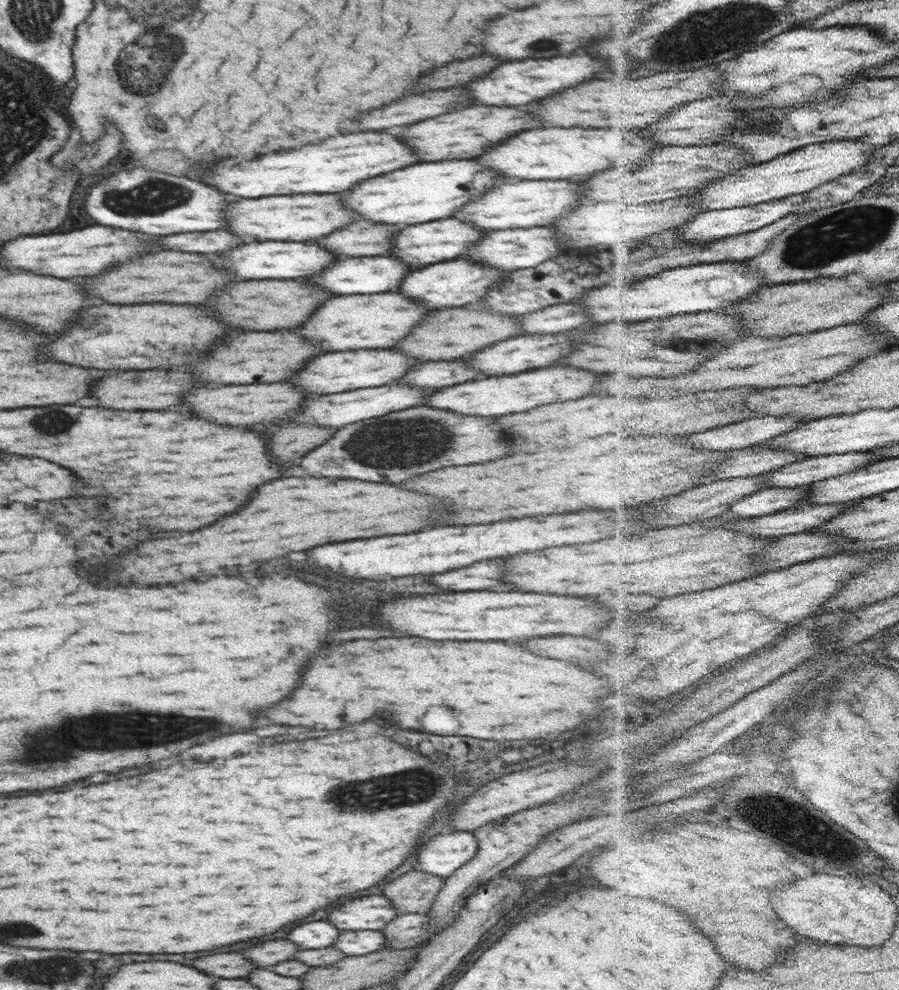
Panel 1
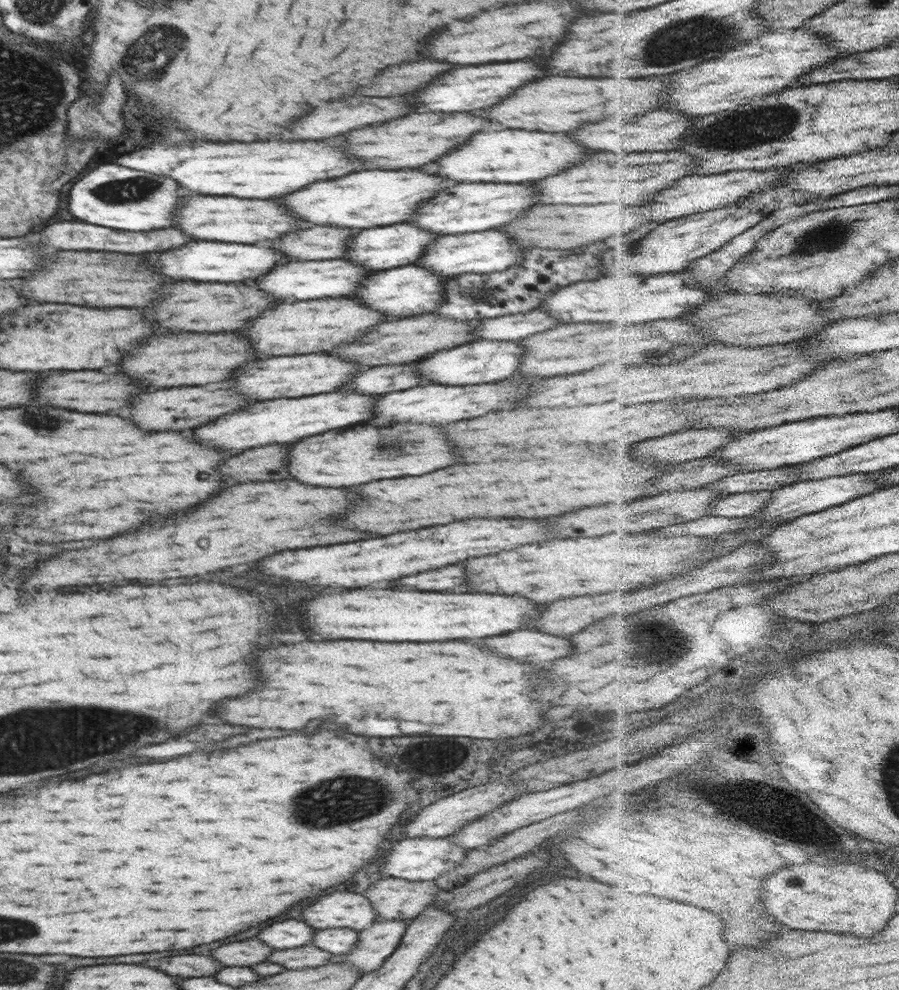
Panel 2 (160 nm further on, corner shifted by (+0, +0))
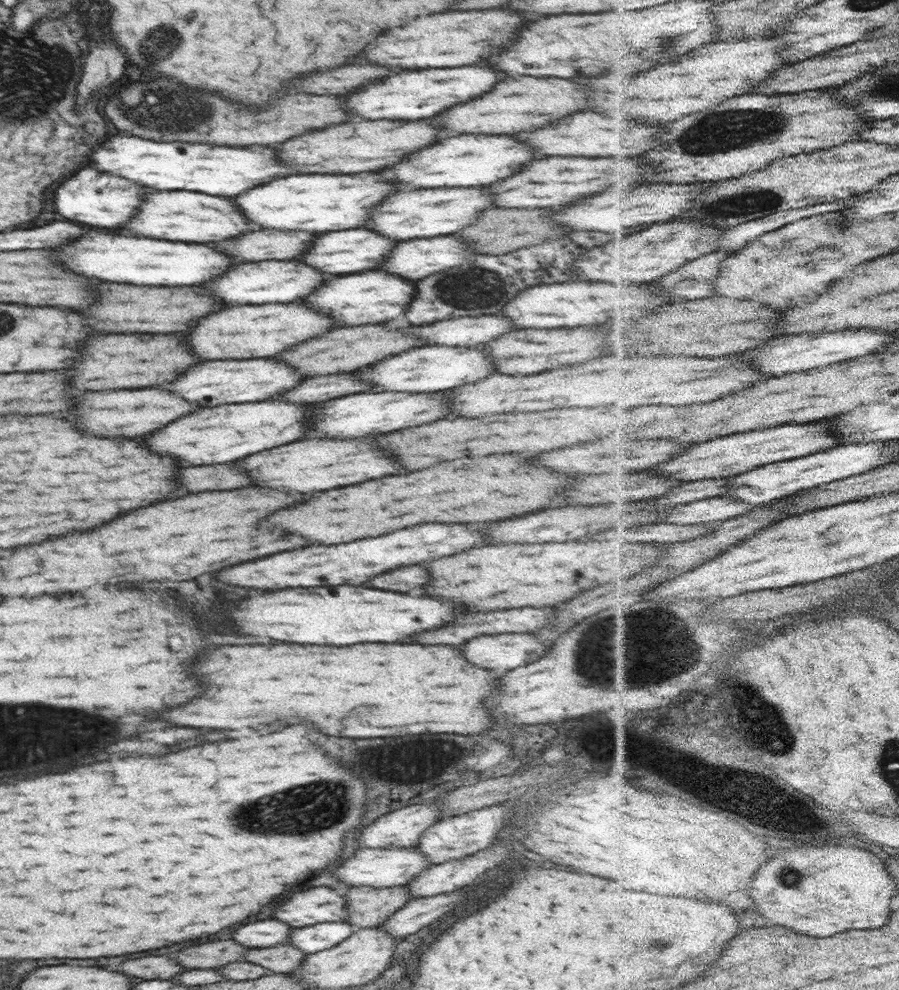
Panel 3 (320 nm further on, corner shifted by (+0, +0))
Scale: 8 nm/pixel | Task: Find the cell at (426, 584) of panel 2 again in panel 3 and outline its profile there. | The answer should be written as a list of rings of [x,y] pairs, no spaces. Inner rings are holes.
[[[406,566],[400,570],[392,570],[386,574],[380,574],[378,578],[366,582],[366,586],[374,586],[374,588],[382,588],[382,590],[398,590],[398,592],[406,592],[406,590],[414,590],[420,588],[430,580],[429,572],[420,566]]]

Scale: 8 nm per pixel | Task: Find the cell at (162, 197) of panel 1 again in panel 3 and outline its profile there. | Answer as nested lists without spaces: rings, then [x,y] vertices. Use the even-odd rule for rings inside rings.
[[[84,168],[72,178],[60,184],[54,192],[54,210],[62,214],[68,220],[78,220],[82,224],[90,226],[102,226],[102,228],[114,228],[122,222],[128,222],[136,208],[140,206],[140,198],[144,192],[149,192],[146,186],[142,186],[122,178],[116,174],[100,172],[95,168]]]

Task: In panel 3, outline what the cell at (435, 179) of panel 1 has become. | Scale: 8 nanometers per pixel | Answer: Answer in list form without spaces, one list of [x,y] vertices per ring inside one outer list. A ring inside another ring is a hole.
[[[298,174],[288,178],[278,178],[256,190],[234,196],[234,204],[242,214],[250,216],[248,220],[264,224],[262,228],[276,230],[304,230],[304,232],[328,232],[328,230],[350,230],[365,226],[370,218],[370,210],[380,204],[386,196],[398,188],[378,174]]]

